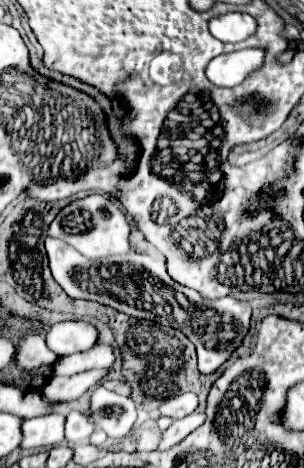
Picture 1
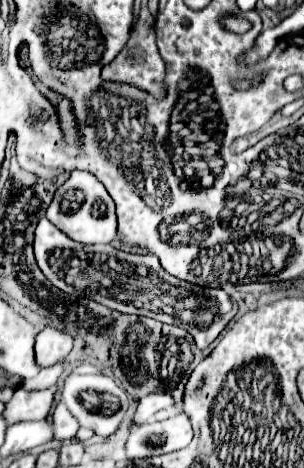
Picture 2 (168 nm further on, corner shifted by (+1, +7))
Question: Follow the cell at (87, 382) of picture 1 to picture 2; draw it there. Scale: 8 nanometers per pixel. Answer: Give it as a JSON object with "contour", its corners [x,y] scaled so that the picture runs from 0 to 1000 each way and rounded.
{"contour":[[[168,825],[155,833],[115,833],[115,838],[56,829],[10,880],[10,889],[23,889],[23,906],[49,906],[63,897],[155,893],[181,868],[181,838],[188,825]]]}

